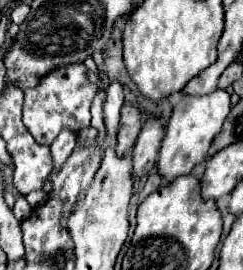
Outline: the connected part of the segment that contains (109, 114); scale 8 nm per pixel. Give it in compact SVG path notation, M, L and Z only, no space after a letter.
M113 82L107 88L107 98L103 102L103 122L105 122L105 130L107 130L107 140L111 144L117 144L121 106L123 106L123 86Z

